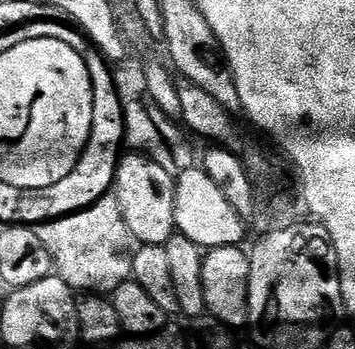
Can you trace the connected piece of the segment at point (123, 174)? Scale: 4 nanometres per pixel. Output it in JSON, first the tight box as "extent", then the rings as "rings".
{"extent":[114,152,177,246],"rings":[[[128,152],[117,161],[114,179],[114,193],[118,208],[122,208],[122,220],[130,228],[133,239],[146,246],[167,246],[177,233],[174,220],[174,196],[176,178],[162,164],[158,164],[145,154]]]}

